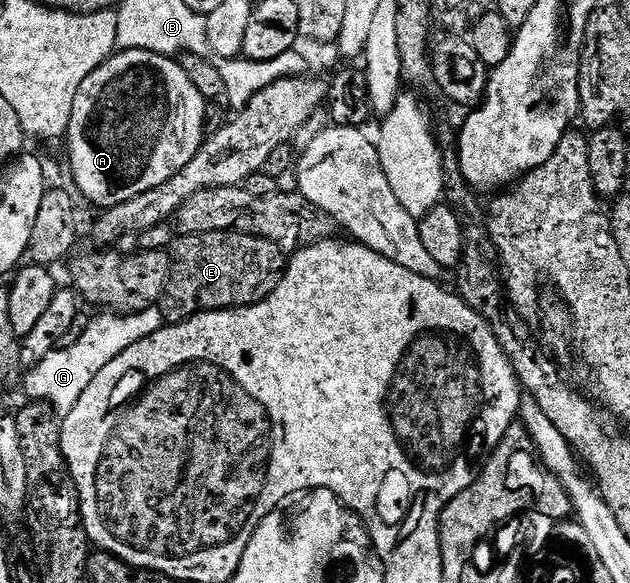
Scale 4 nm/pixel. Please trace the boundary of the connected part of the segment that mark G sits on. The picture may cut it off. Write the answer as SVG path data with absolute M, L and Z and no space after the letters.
M153 307L148 310L142 310L139 313L117 313L113 311L103 312L103 317L95 316L88 323L88 329L84 335L80 336L72 347L67 350L53 349L47 357L40 359L40 363L29 366L25 374L27 398L44 401L47 405L52 406L54 412L59 415L65 415L76 407L80 395L88 388L88 383L116 359L132 343L140 343L140 339L148 339L156 331L163 327L162 310Z

